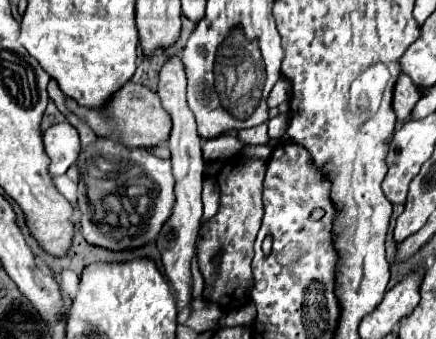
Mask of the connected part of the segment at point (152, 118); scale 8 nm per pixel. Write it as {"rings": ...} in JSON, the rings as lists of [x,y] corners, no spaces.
{"rings":[[[125,83],[119,91],[113,93],[113,97],[99,109],[83,109],[77,101],[71,101],[71,97],[65,97],[67,109],[77,115],[81,121],[85,121],[99,137],[107,137],[111,141],[119,141],[127,147],[155,147],[167,141],[171,131],[171,117],[161,107],[159,95],[147,89],[145,85],[137,83]]]}

